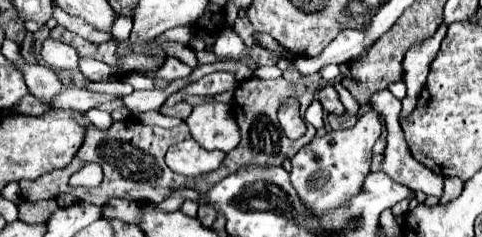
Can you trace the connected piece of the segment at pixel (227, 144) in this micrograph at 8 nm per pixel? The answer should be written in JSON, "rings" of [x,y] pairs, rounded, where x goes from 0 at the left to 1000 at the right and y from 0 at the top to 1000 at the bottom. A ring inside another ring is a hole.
{"rings":[[[429,409],[405,443],[384,511],[396,544],[396,578],[425,629],[459,629],[475,646],[496,603],[496,536],[479,485],[479,451]]]}

